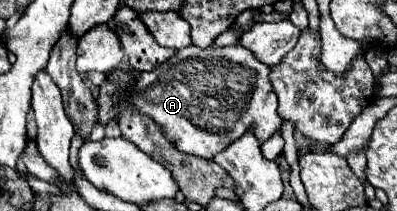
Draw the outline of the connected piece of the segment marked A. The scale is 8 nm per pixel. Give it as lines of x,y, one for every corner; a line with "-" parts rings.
235,44
235,46
225,46
225,48
197,48
197,46
187,46
183,50
177,50
177,54
161,64
159,68
151,72
141,72
129,92
131,100
127,104
133,110
139,110
141,114
149,116
159,130
173,142
181,152
203,156
203,158
215,158
221,150
225,150
233,140
241,138
249,128
253,128
255,136
265,142
275,130
281,126
279,118
279,102
275,98
275,92
271,90
271,66
259,62
247,48

